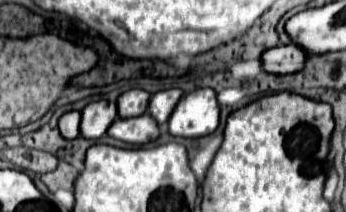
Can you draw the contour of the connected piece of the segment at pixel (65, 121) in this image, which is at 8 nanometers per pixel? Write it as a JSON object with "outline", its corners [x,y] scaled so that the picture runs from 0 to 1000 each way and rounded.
{"outline":[[[191,528],[168,566],[168,604],[185,651],[220,651],[231,632],[231,528]]]}

